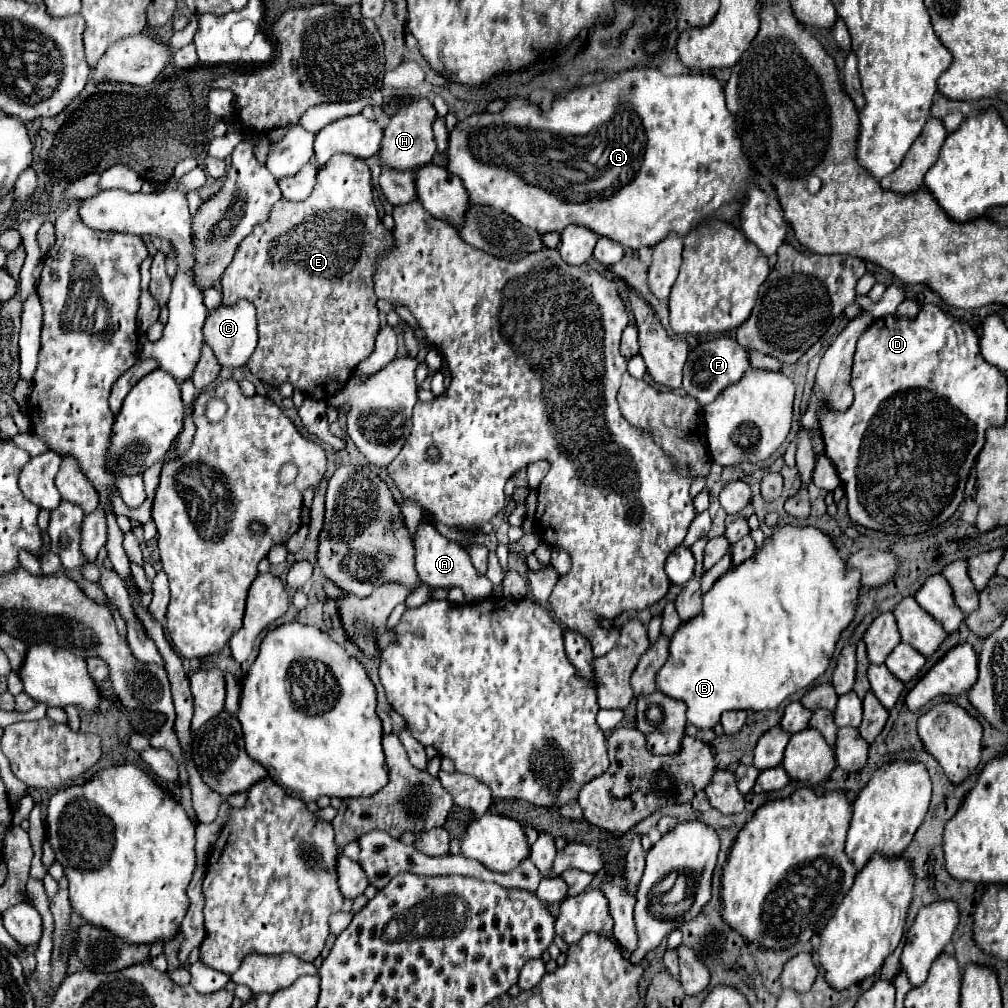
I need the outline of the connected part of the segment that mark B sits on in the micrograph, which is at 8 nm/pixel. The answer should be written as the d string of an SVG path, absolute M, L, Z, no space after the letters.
M784 526L778 528L770 538L766 538L764 546L756 550L756 554L746 560L744 564L730 568L724 576L716 580L716 584L704 594L704 610L702 616L694 616L692 620L686 620L678 626L676 634L670 640L670 656L668 662L660 668L656 676L656 688L674 700L682 700L686 704L686 720L688 724L694 724L698 730L702 728L714 728L720 722L722 712L728 710L776 710L788 696L808 688L820 674L826 672L830 658L834 654L834 646L840 638L840 632L852 622L854 618L854 608L858 602L858 592L860 592L860 574L858 572L844 572L844 562L838 556L838 550L830 542L826 534L812 526Z

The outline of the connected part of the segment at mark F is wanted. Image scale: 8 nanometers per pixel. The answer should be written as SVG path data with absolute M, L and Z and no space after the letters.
M720 336L720 338L714 338L714 340L702 342L688 352L688 360L686 360L686 366L684 366L682 388L686 390L686 394L694 396L700 406L706 406L726 386L738 382L742 378L742 372L746 372L748 368L750 368L750 364L746 360L746 348L742 348L734 338Z

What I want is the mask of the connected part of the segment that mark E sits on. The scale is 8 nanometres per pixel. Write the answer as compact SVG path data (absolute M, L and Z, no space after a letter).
M334 156L320 168L318 182L306 200L278 200L266 224L238 244L232 262L222 274L222 304L248 300L258 314L258 344L246 364L248 370L272 388L288 382L312 400L328 400L340 392L354 368L374 350L374 338L380 330L374 274L378 260L388 256L392 248L394 236L378 218L370 168L364 160Z

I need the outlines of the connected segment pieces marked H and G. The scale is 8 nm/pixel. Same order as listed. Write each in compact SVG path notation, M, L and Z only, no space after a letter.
M414 98L410 104L402 106L384 128L380 160L396 170L414 170L420 168L422 164L428 164L436 152L436 142L432 136L434 118L436 110L428 98Z
M654 66L624 70L614 76L608 76L596 86L574 88L568 94L558 94L554 96L552 106L548 110L542 110L538 104L528 102L524 98L512 96L504 100L504 110L496 114L482 112L482 114L472 114L466 120L460 120L448 136L446 158L448 158L446 170L462 180L472 204L482 204L482 206L492 206L496 210L502 210L510 214L514 220L518 220L522 226L534 228L538 234L562 232L570 224L580 224L590 228L598 236L608 236L620 242L624 248L632 248L632 250L640 246L654 246L668 232L678 232L684 236L690 228L694 228L702 218L710 216L722 204L730 200L742 200L746 192L746 178L750 176L750 164L742 156L742 146L734 132L734 118L726 108L720 82L714 76L702 76L702 74L664 76Z

